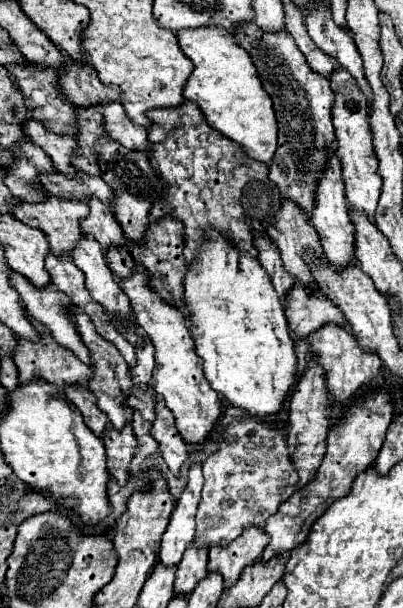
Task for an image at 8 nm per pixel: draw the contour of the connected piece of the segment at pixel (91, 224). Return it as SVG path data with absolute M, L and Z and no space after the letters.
M90 200L90 216L88 220L82 220L82 232L96 238L104 250L110 246L124 246L128 244L126 236L122 234L122 228L118 226L118 220L114 218L114 212L108 204L102 204L100 200Z

